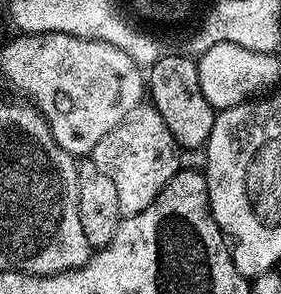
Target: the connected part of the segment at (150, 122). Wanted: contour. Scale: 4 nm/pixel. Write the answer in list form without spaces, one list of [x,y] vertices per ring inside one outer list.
[[[141,102],[96,142],[92,159],[96,170],[116,186],[120,214],[125,218],[148,210],[160,190],[180,171],[180,146],[153,104]]]

